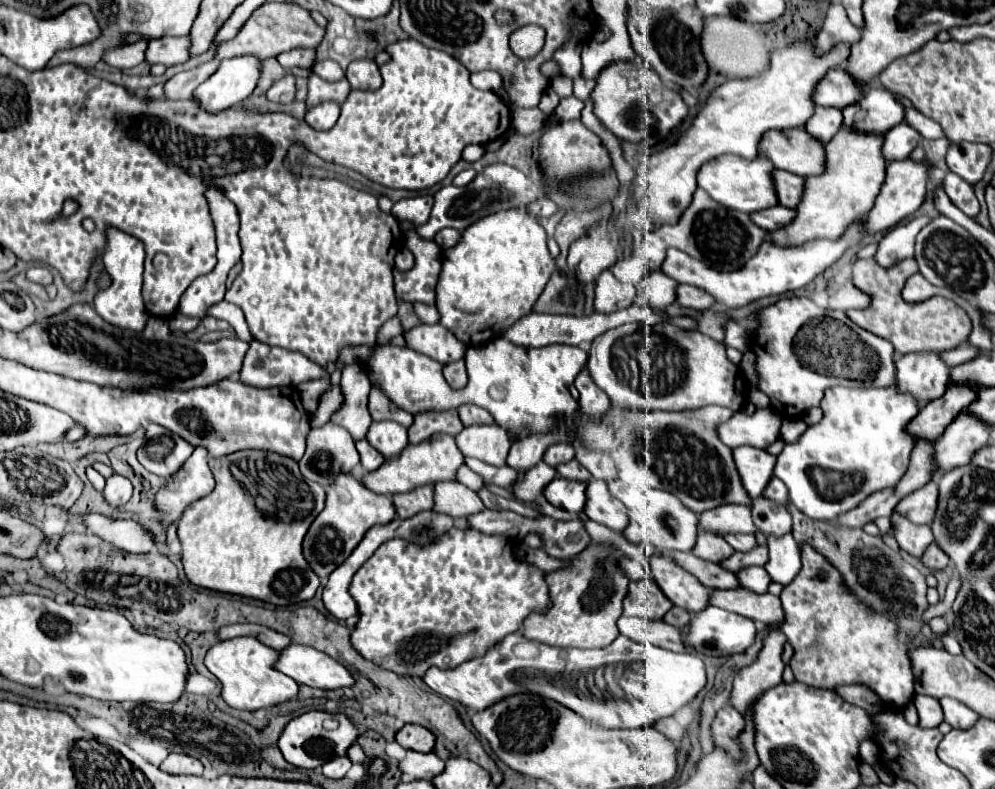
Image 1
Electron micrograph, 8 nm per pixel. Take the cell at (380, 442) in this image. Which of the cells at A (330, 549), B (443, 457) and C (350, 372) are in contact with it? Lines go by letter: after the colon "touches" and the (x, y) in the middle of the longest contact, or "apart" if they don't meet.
A: apart
B: touches (399, 455)
C: touches (367, 429)

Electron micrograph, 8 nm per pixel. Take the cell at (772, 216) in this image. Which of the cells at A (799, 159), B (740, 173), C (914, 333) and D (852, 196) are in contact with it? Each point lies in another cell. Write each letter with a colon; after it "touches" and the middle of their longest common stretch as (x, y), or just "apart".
A: apart
B: touches (764, 208)
C: apart
D: touches (786, 224)

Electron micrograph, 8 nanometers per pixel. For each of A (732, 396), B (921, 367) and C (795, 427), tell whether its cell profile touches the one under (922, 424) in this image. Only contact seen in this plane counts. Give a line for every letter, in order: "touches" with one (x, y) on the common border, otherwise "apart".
A: apart
B: touches (937, 397)
C: apart

